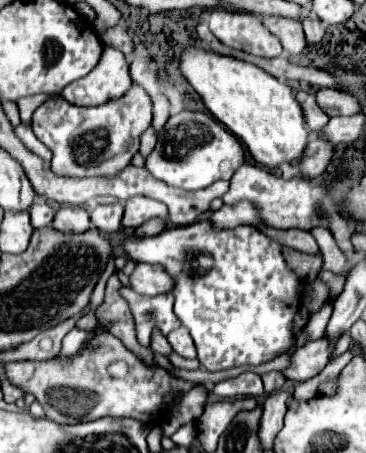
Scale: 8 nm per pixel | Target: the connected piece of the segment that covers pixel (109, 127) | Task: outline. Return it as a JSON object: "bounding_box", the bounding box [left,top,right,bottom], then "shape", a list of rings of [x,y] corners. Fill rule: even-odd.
{"bounding_box":[32,84,152,176],"shape":[[[132,84],[126,96],[104,106],[82,108],[68,104],[62,98],[46,100],[36,108],[32,126],[36,136],[52,150],[52,172],[60,176],[106,176],[118,172],[126,162],[108,162],[110,158],[130,150],[136,152],[138,136],[152,122],[152,102],[142,86]]]}

